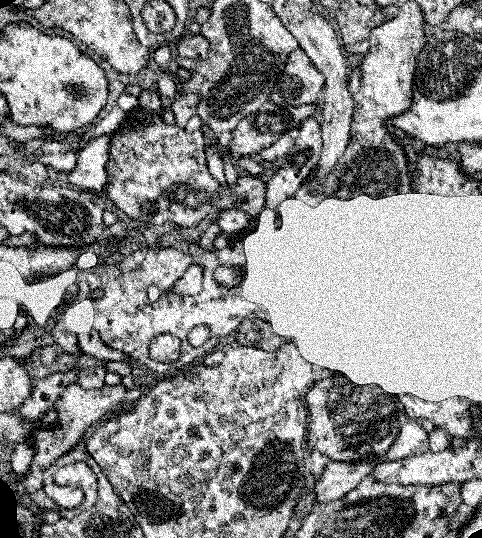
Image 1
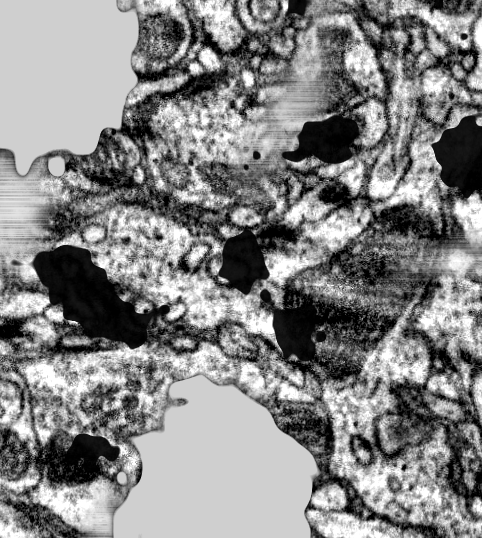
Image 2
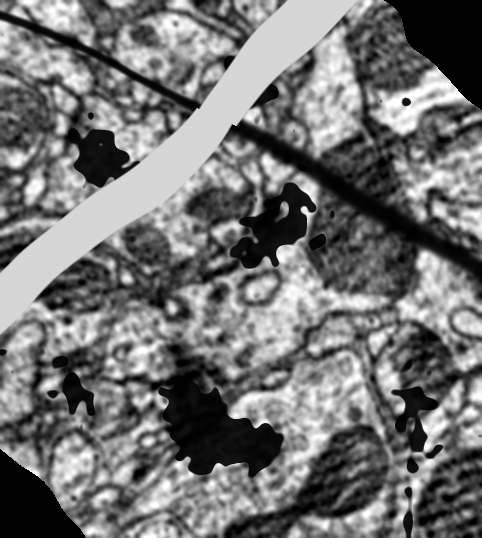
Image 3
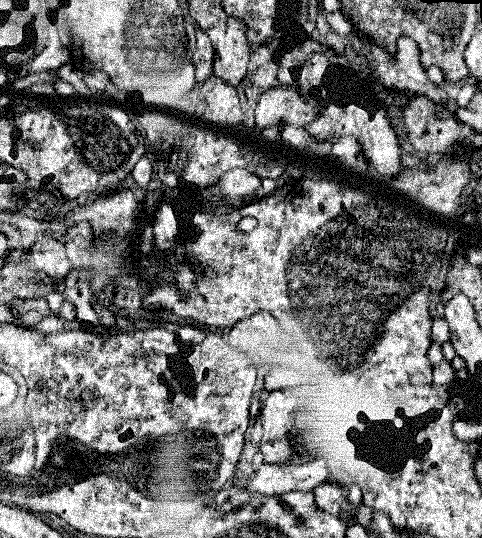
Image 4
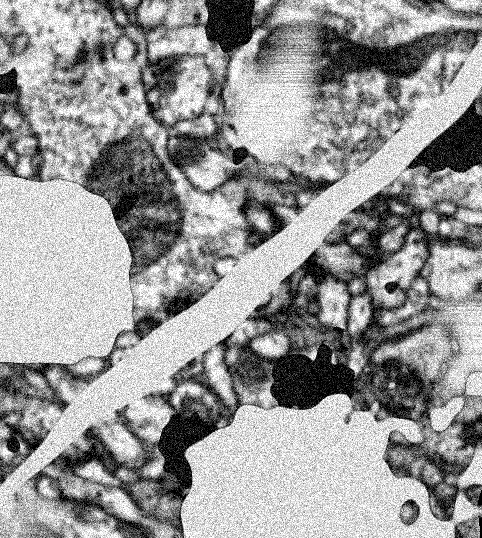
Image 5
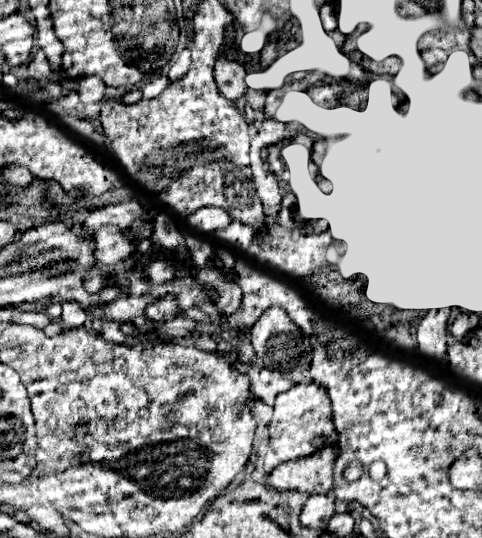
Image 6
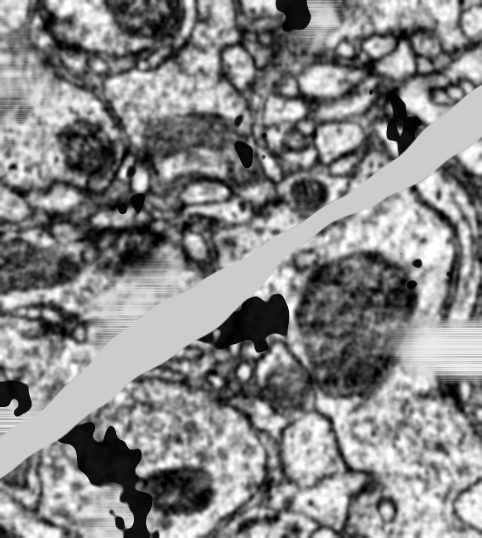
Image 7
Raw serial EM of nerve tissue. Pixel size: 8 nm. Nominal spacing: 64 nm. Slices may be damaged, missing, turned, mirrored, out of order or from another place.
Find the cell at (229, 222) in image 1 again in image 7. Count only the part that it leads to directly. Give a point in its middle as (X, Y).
(205, 192)

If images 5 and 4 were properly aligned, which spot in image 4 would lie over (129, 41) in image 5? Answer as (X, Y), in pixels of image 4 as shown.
(345, 475)

